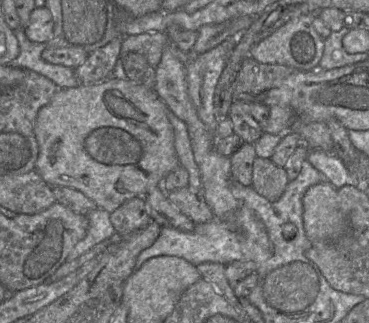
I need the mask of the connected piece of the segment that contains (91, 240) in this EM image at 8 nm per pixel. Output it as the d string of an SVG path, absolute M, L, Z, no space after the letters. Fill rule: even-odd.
M99 208L88 213L88 228L86 235L74 246L66 261L78 258L80 255L86 253L103 241L115 240L115 238L117 238L109 216L110 213Z

